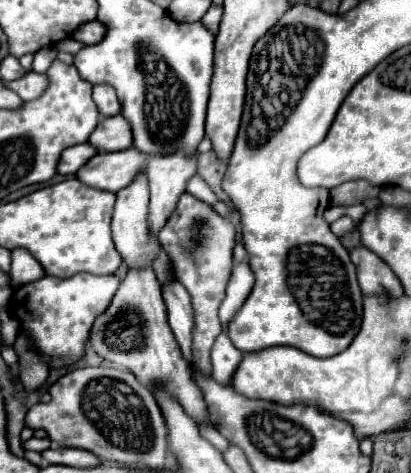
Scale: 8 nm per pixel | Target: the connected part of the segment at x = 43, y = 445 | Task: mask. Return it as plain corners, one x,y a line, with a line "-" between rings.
30,438
30,440
26,440
26,442
22,442
22,448
24,450
36,450
36,452
42,452
42,450
46,450
50,446
50,440
48,438
44,438
44,440
40,440
40,438

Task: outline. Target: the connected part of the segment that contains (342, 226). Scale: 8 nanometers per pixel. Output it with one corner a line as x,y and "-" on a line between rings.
340,218
340,220
336,220
336,222
332,222
330,224
330,230
338,236
338,238
342,238
342,236
346,236
346,234
350,234
352,232
352,218

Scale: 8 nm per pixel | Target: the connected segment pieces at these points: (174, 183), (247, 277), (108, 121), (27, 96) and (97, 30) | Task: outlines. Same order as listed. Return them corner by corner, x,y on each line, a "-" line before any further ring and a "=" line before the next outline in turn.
174,152
172,156
150,156
146,166
146,176
150,182
150,230
156,236
160,226
168,220
172,210
178,204
178,198
186,190
186,182
196,174
196,156
188,156
186,152
=
246,262
234,266
228,286
226,286
226,298
220,306
220,322
222,322
224,330
226,330
228,322
232,320
232,316
240,310
240,306
248,298
252,286
254,286
254,274
252,274
250,266
=
122,114
112,118
102,118
96,130
90,136
90,142
100,152
114,152
114,150
126,150
132,146
132,128
128,120
124,120
=
28,72
28,76
22,76
20,80
14,80
14,82
4,82
4,86
12,88
24,102
36,100
46,90
46,84
48,84
46,76
36,72
=
92,20
92,22
82,24
80,28
76,28
72,38
86,44
86,46
92,46
92,44
98,44
104,38
104,34
106,34
106,26
98,20

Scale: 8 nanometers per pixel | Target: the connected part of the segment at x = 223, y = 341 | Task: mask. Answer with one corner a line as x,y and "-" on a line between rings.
222,332
216,338
210,358
212,358
212,376
220,384
230,384
230,378
242,360
242,352
234,348
234,344
228,340
226,332

